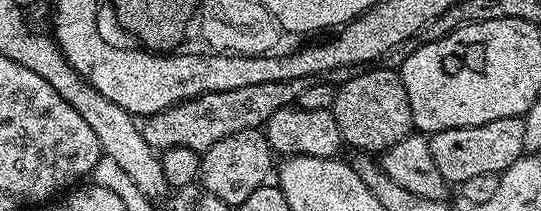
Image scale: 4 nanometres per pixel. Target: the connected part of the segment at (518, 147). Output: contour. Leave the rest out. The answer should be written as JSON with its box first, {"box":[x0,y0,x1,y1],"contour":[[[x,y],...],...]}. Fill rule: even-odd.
{"box":[430,118,525,184],"contour":[[[506,118],[505,120],[489,120],[489,124],[477,124],[469,128],[449,128],[430,135],[433,164],[437,164],[437,172],[448,184],[458,184],[473,176],[486,174],[500,175],[520,158],[525,152],[525,124],[522,118]]]}

